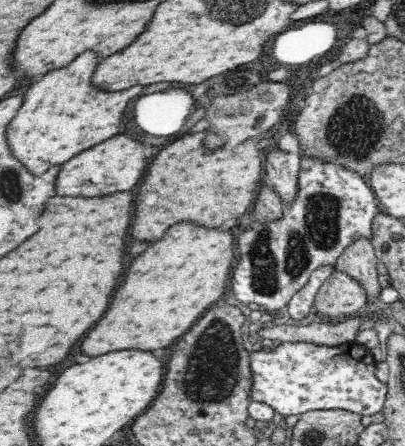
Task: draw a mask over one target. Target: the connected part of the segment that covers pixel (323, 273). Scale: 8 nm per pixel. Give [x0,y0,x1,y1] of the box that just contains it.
[288,264,335,323]

